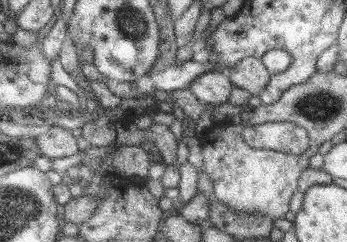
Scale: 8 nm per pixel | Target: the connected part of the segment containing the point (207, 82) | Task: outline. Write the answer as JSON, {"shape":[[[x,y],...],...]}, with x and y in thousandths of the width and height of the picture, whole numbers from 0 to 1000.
{"shape":[[[605,293],[576,306],[542,360],[585,434],[622,438],[660,417],[669,364],[654,298]]]}

